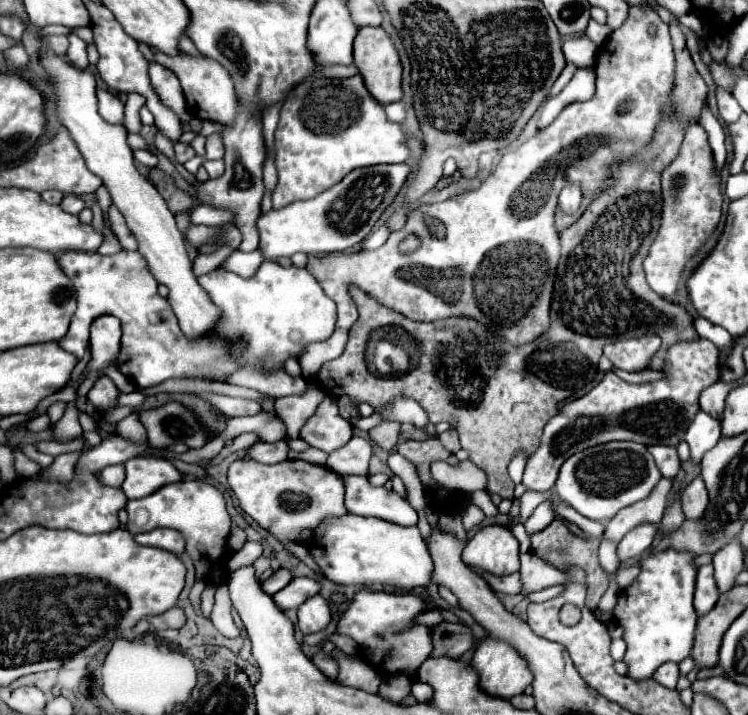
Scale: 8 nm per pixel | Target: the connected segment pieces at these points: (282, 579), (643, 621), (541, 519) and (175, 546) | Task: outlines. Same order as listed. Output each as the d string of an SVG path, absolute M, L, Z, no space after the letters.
M280 568L280 570L276 570L276 574L272 574L268 580L262 582L262 590L266 590L266 594L274 596L274 594L276 594L278 590L282 590L290 580L292 580L292 574L290 574L288 570Z
M666 548L664 552L650 552L640 560L640 574L630 584L630 588L620 590L618 594L618 602L612 614L624 628L622 640L626 642L628 650L622 660L628 666L626 676L636 682L650 678L664 662L678 664L690 656L698 620L698 614L692 606L698 574L694 558L696 554L678 552L674 548Z
M552 500L542 502L542 504L532 512L532 516L524 522L526 534L532 536L532 534L544 530L544 528L554 520L554 518L556 518L556 516L554 516L554 512L552 512Z
M156 528L156 530L144 532L144 534L136 534L134 540L140 546L162 548L162 550L168 550L168 552L172 552L176 556L180 556L184 552L184 538L182 538L182 534L176 532L176 530L170 530L170 528Z

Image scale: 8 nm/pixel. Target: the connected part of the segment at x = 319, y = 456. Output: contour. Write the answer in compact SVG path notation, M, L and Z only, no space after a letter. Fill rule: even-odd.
M310 447L304 452L296 452L291 449L288 452L288 459L306 460L306 462L320 464L320 466L322 466L322 464L326 464L326 458L328 458L328 454L326 454L326 452L314 447Z

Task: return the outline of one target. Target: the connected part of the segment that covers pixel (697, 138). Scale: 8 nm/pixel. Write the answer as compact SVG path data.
M690 122L686 128L688 130L678 158L662 172L660 230L644 260L646 280L650 288L662 298L672 296L676 292L686 262L700 250L706 238L714 232L722 212L720 178L712 174L712 150L708 144L708 134L698 122Z

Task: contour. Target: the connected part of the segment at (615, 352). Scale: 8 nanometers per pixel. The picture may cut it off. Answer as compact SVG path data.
M644 334L630 340L620 340L604 346L604 356L622 370L636 372L646 366L646 362L660 348L660 338L656 334Z

